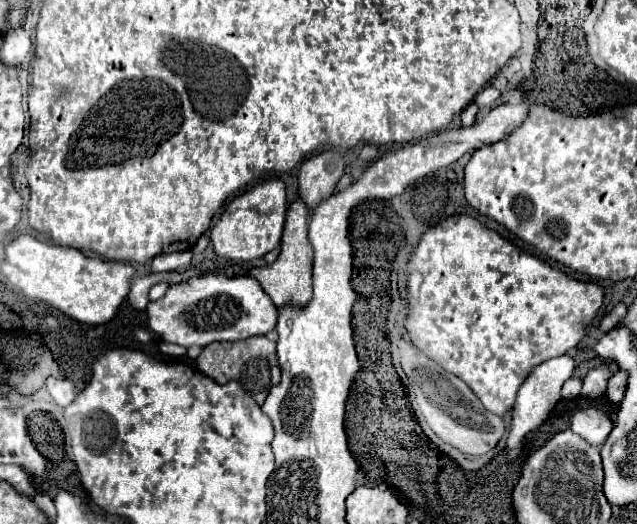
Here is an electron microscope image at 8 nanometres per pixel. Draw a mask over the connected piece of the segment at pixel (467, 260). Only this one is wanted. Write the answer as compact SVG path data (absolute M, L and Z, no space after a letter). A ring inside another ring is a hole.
M453 215L453 217L447 217L445 221L433 225L431 229L427 229L421 235L417 249L411 253L409 265L407 265L407 299L409 299L409 315L407 315L405 327L407 327L407 333L413 341L413 345L419 351L423 351L425 355L429 355L435 363L439 363L447 373L461 377L489 411L493 411L495 415L503 415L503 413L511 411L519 385L523 383L525 375L535 365L539 365L551 357L565 355L569 349L573 349L581 341L581 337L585 335L585 327L593 321L593 317L597 315L597 311L603 303L603 287L599 283L591 283L591 281L589 283L577 281L577 279L565 275L563 271L553 269L551 265L539 261L537 257L523 253L521 249L511 245L507 239L503 239L497 231L487 229L485 225L481 225L477 219L473 219L469 215Z

